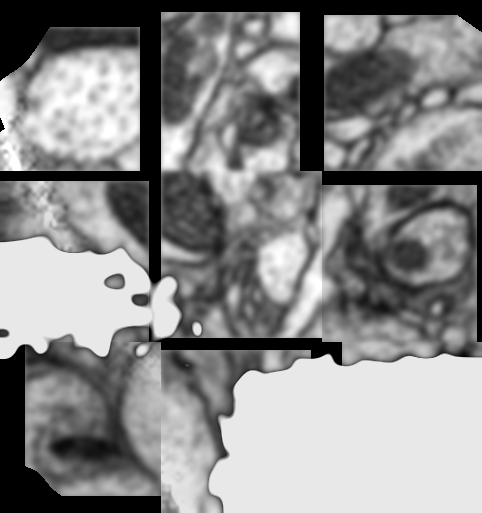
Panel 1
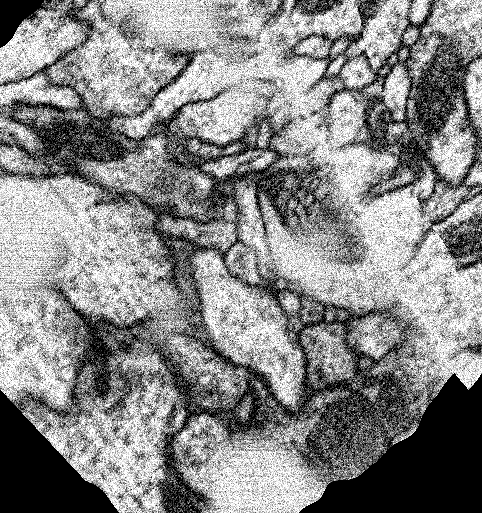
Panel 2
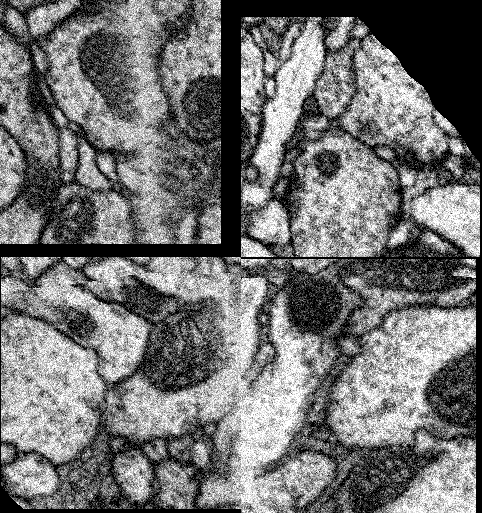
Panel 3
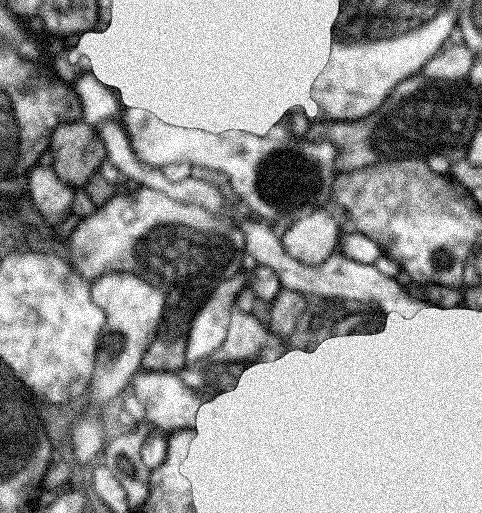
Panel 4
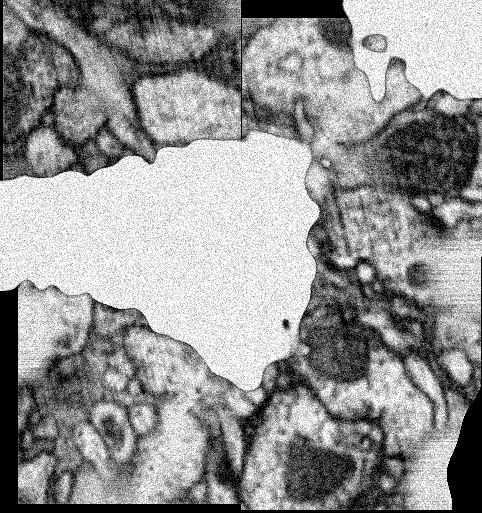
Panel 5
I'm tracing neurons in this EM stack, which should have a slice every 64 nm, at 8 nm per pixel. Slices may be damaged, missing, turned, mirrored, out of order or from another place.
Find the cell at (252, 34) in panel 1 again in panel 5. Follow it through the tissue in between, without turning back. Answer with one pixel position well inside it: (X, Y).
(141, 417)

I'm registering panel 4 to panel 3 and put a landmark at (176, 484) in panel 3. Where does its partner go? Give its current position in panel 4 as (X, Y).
(72, 166)

